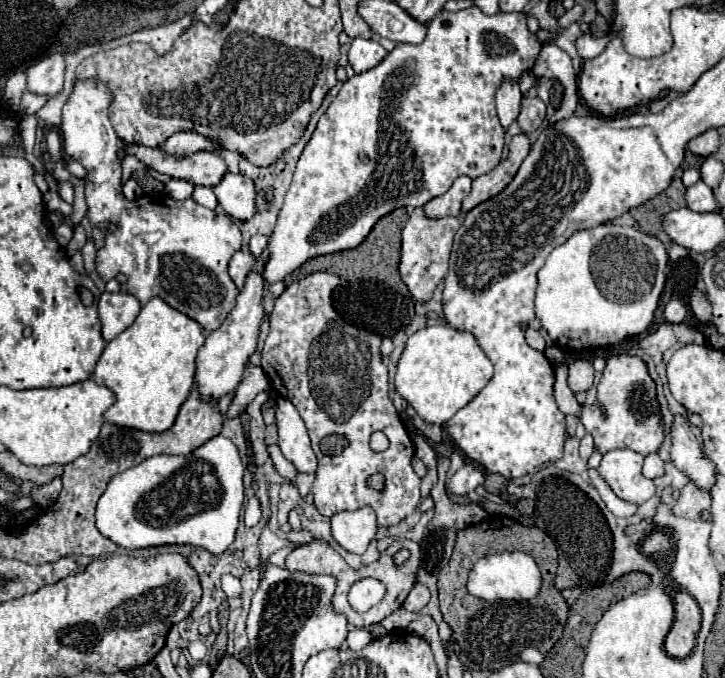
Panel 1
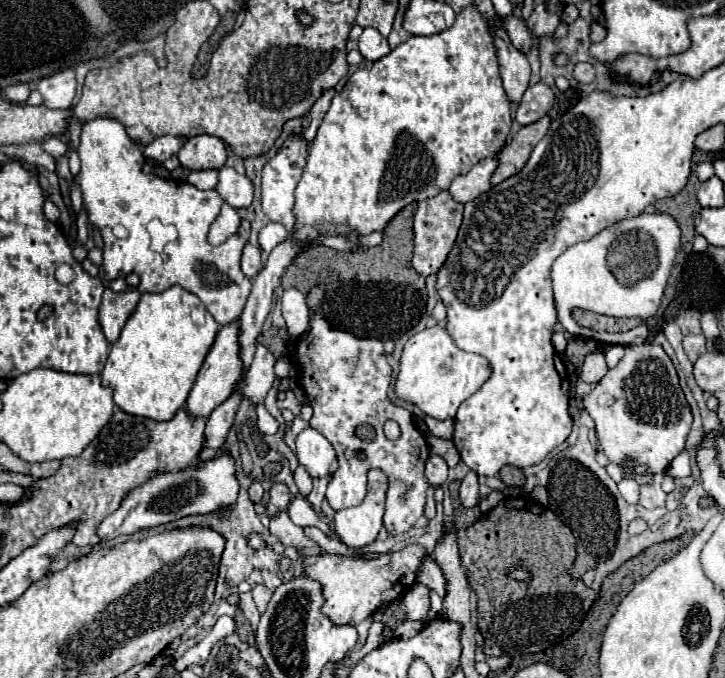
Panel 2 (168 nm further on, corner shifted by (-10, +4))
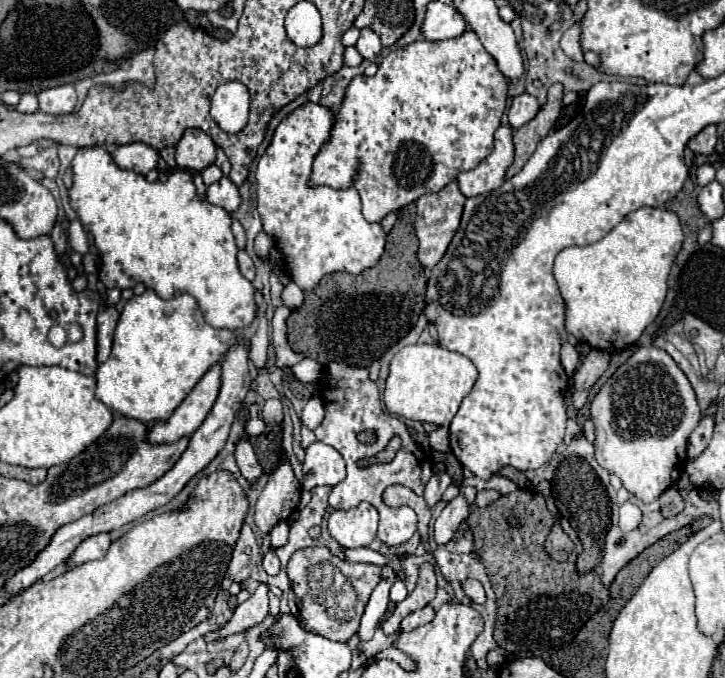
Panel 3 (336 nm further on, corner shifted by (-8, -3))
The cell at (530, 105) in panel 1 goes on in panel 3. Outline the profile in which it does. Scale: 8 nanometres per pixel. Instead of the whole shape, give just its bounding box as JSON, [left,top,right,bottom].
[508,93,540,129]

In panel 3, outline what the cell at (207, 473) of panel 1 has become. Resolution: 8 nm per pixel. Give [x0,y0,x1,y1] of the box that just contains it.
[66,533,110,567]

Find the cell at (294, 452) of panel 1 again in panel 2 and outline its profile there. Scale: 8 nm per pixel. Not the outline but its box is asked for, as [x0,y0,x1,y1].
[296,428,338,478]

